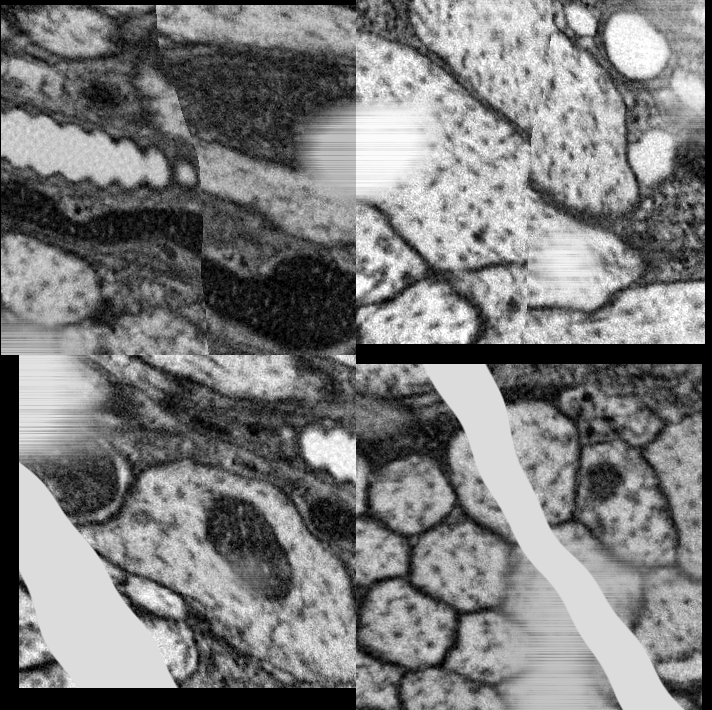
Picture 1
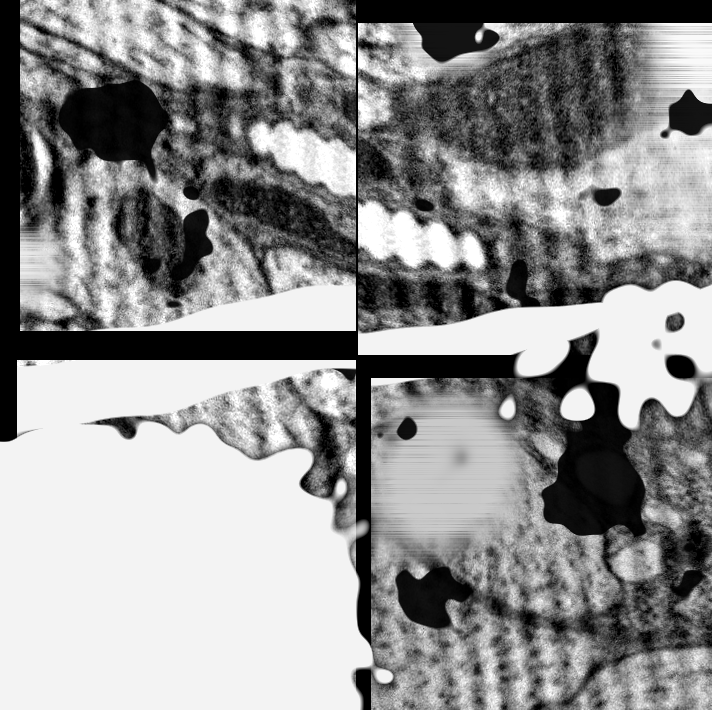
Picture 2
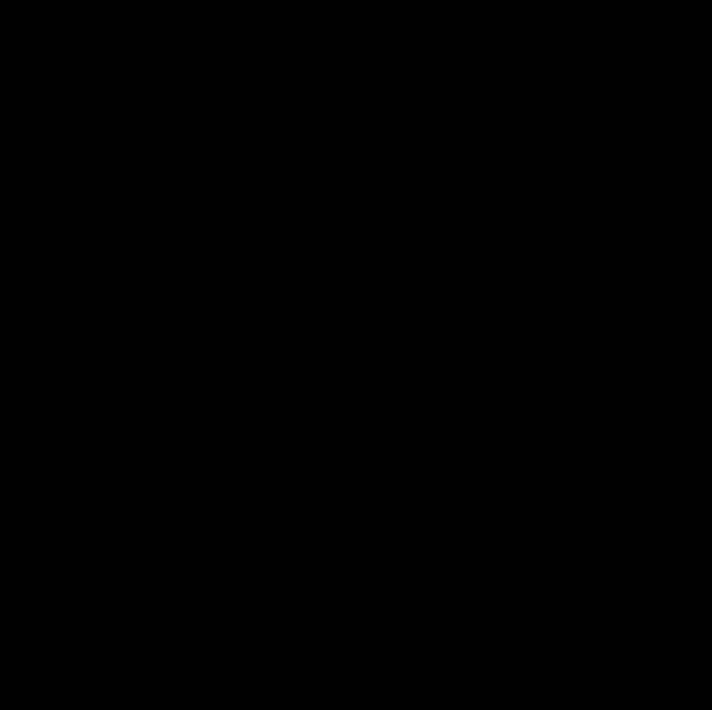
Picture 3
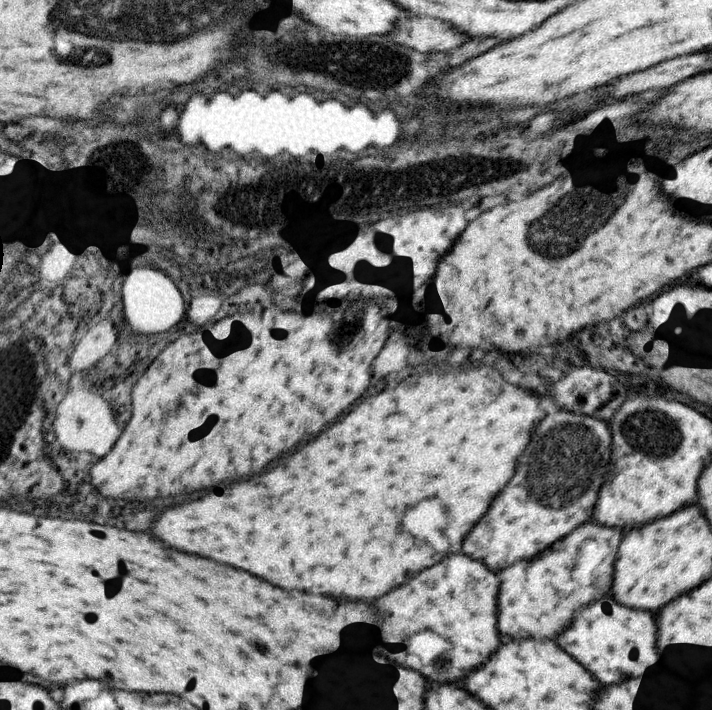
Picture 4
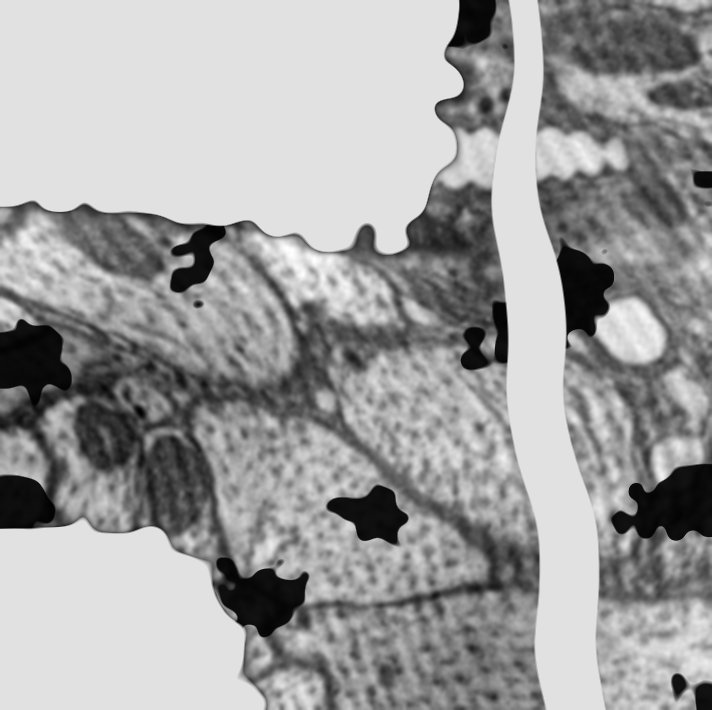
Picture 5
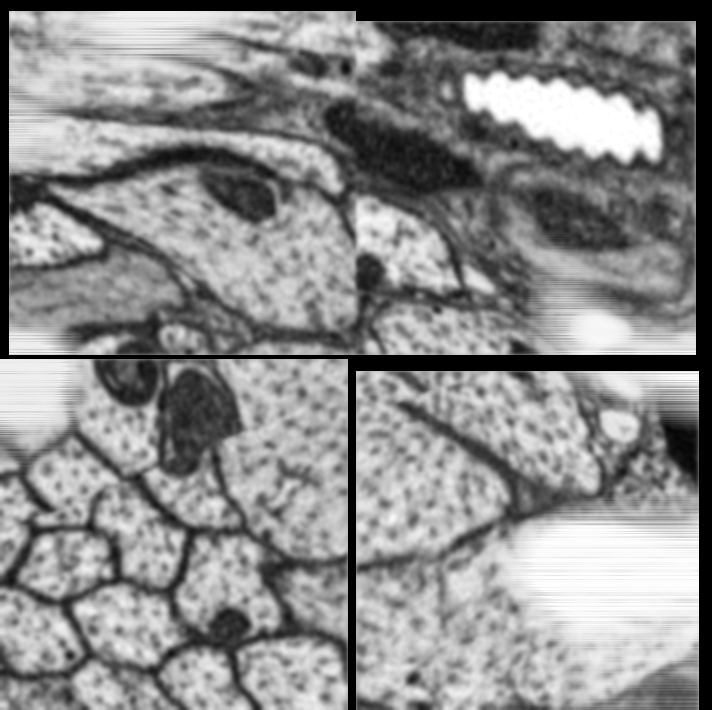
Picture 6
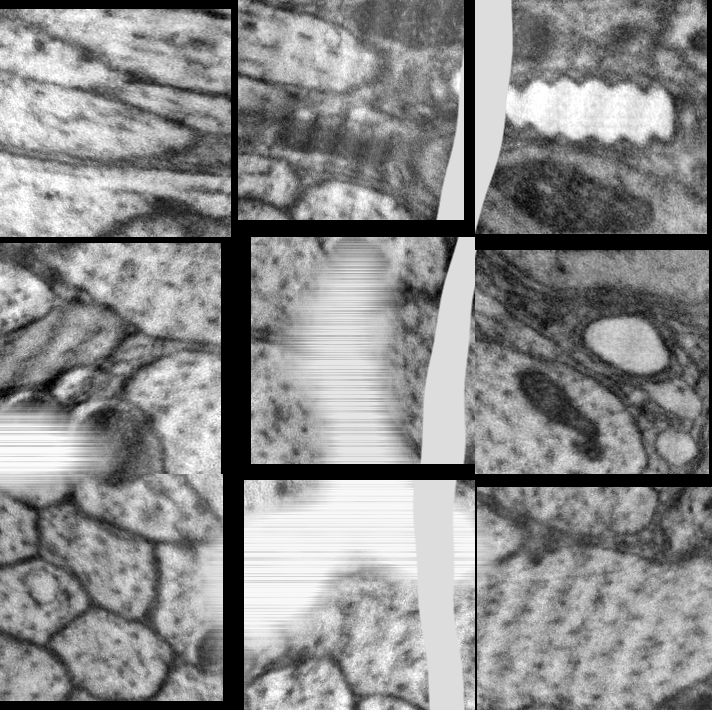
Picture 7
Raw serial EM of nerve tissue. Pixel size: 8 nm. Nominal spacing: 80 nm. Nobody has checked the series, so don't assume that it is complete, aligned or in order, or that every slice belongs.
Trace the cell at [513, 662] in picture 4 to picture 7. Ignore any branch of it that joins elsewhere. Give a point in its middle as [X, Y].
[110, 658]

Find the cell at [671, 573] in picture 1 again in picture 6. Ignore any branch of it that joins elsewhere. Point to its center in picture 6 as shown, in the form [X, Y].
[222, 598]

